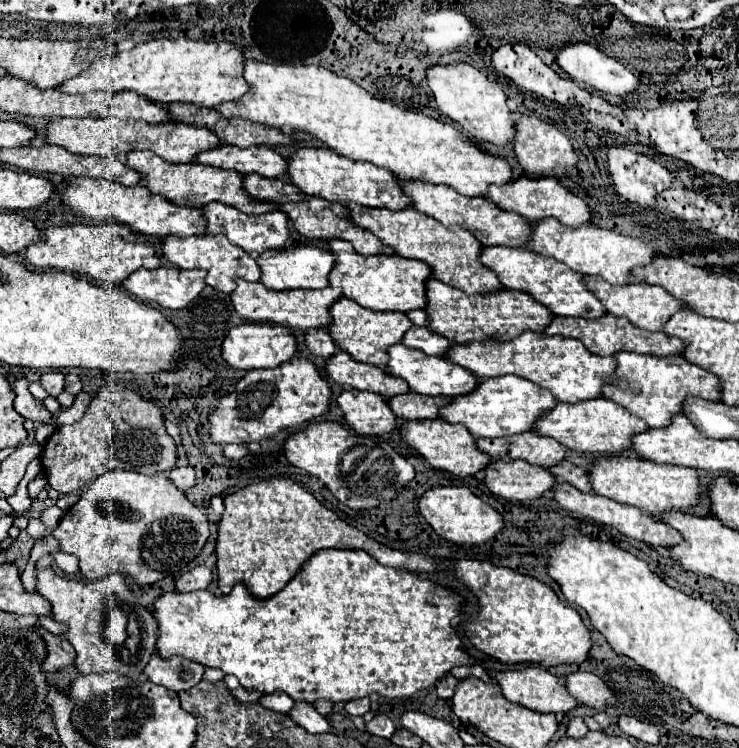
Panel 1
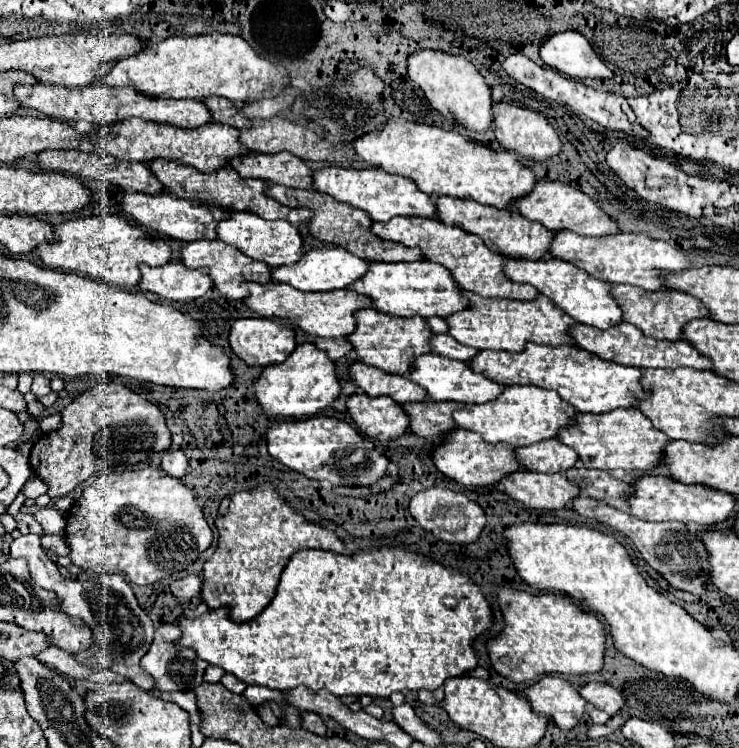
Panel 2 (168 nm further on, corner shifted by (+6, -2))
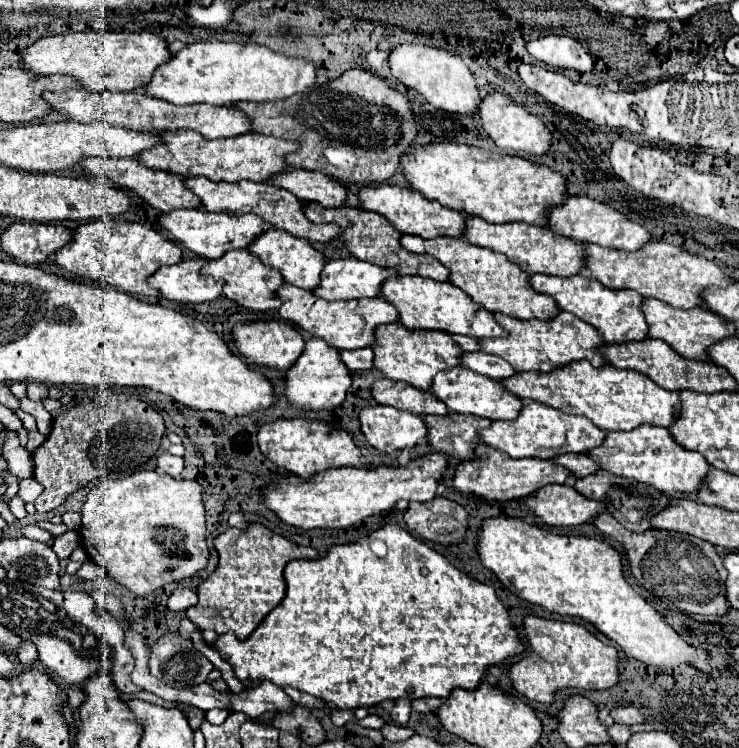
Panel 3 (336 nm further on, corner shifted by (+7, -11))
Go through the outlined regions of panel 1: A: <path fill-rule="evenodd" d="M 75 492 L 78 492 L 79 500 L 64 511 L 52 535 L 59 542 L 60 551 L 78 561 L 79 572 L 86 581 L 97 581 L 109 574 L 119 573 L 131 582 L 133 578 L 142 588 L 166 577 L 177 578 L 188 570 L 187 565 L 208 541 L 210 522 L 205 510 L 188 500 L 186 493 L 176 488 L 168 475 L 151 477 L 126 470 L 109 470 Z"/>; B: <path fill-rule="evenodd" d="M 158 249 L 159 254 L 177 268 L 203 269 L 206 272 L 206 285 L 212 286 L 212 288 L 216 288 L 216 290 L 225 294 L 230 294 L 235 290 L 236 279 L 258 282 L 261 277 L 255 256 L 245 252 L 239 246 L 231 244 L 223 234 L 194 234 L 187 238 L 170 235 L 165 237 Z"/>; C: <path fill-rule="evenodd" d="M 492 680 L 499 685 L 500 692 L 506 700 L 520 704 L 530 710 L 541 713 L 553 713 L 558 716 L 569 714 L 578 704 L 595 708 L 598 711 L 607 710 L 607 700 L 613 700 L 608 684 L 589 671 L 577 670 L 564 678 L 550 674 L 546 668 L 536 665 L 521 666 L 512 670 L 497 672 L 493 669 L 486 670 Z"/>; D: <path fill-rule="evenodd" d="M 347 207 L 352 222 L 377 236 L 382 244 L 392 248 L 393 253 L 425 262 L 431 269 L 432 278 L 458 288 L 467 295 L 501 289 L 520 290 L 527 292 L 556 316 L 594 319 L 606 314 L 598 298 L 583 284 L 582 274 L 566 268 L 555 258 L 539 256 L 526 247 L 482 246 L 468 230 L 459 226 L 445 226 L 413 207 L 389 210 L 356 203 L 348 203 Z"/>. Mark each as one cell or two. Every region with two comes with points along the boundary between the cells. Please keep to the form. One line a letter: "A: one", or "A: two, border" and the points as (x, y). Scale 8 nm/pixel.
A: one
B: one
C: two, border (563, 678), (563, 685), (578, 703)
D: two, border (482, 246), (478, 252), (478, 260), (495, 274), (503, 288)

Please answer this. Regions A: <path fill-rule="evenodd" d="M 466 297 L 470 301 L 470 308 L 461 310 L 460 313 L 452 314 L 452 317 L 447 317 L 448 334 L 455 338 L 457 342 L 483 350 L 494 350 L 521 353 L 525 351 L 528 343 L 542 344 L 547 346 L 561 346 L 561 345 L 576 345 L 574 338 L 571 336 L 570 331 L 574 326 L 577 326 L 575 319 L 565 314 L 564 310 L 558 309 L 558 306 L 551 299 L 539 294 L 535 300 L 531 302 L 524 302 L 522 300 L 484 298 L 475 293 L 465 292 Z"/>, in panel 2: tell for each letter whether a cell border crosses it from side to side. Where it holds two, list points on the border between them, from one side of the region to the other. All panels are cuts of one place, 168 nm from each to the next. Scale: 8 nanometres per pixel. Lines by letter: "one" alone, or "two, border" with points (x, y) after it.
A: one

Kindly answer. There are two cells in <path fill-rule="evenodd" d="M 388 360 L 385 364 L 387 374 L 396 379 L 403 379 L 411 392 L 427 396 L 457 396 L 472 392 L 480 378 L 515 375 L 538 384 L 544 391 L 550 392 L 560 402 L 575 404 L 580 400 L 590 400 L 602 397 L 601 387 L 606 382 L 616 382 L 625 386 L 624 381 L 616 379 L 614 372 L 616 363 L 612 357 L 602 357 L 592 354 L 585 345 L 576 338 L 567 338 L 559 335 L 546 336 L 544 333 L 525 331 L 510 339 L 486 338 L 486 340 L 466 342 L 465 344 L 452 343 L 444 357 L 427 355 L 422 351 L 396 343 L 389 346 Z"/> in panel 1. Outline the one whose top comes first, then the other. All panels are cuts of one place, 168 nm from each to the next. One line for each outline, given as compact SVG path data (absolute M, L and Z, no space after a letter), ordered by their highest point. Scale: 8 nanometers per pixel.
M525 331L510 339L489 337L486 340L465 344L452 343L444 358L462 366L478 379L505 375L520 376L538 384L558 401L571 404L602 397L601 387L606 382L616 382L625 386L624 381L614 376L616 363L612 357L592 354L580 340L559 335L546 336L544 333Z
M396 343L389 346L388 360L385 364L387 374L396 379L403 379L411 392L427 396L457 396L472 392L478 384L478 378L462 366L445 360L438 355L427 355L422 351Z

